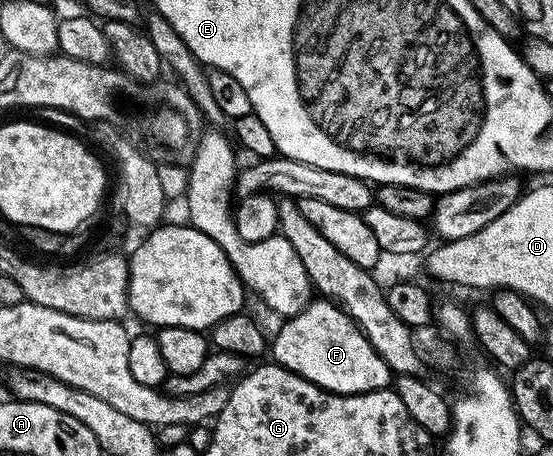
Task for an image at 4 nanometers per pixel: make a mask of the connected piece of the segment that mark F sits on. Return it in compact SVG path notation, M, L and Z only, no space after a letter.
M315 298L301 314L284 319L279 333L273 336L269 352L274 363L288 368L293 374L305 378L327 392L340 392L342 396L355 396L359 392L378 392L392 383L391 367L373 350L369 338L351 321L338 304Z

